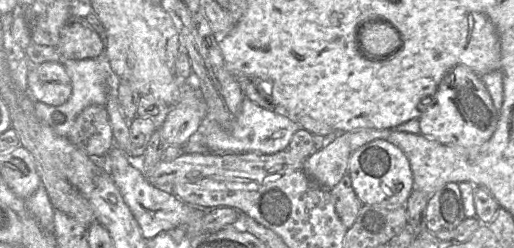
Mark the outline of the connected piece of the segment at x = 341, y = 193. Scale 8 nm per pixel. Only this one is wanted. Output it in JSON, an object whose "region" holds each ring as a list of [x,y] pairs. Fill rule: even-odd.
{"region":[[[348,173],[344,175],[339,183],[330,190],[330,193],[338,217],[350,229],[363,205],[352,187],[350,175]]]}

